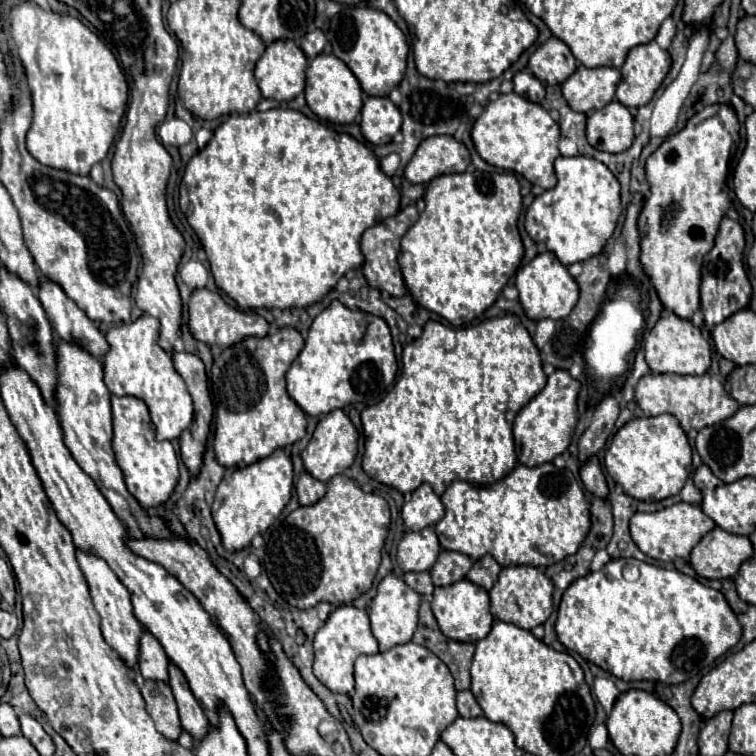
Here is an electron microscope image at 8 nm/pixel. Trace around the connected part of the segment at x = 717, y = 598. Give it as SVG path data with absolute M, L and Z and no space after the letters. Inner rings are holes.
M612 559L600 571L576 579L564 591L558 607L556 635L566 649L576 651L580 657L622 681L660 681L676 685L694 677L732 649L742 637L742 627L720 591L680 571L662 569L636 559Z

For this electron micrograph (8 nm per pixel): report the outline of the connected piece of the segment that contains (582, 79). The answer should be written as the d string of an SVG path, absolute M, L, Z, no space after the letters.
M578 67L570 79L562 83L562 95L572 111L590 113L602 109L614 99L616 85L620 81L620 71L614 67Z

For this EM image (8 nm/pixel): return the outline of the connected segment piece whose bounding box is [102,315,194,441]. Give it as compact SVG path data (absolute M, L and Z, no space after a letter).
M142 315L134 323L108 329L106 341L110 349L102 361L104 383L110 389L110 393L118 397L132 395L144 399L144 403L150 409L150 417L156 429L156 439L172 441L180 437L180 433L192 423L194 407L184 379L178 375L178 371L172 365L172 357L158 345L158 327L160 323L154 317Z

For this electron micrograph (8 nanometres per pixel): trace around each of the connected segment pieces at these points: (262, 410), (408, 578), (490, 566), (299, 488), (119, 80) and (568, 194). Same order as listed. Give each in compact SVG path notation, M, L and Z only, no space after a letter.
M284 327L268 333L262 339L248 337L228 349L222 349L212 367L212 397L216 405L214 457L222 467L244 467L284 449L306 435L306 415L286 393L286 371L302 351L304 341L296 329Z
M422 571L422 573L404 573L402 579L404 579L404 583L408 587L412 587L422 597L426 597L426 599L432 597L434 585L432 585L432 579L430 579L430 573L428 571Z
M486 555L486 557L478 559L478 561L474 561L474 565L472 565L472 569L468 571L466 579L472 581L474 585L478 585L478 587L490 591L490 587L492 587L494 581L498 579L500 569L502 569L502 567L494 561L494 557L492 557L492 555Z
M302 473L296 483L296 495L300 505L314 505L320 501L326 493L326 485L318 479L314 479L310 473Z
M20 1L16 3L12 9L10 9L10 39L12 39L12 45L24 65L24 71L26 71L26 83L32 91L32 105L34 105L34 119L32 119L32 125L30 125L30 131L26 135L26 147L30 151L30 155L34 159L38 159L42 165L48 165L48 167L54 167L54 169L64 169L64 171L74 171L78 175L88 175L90 173L90 167L94 163L100 163L106 155L108 155L108 149L114 141L114 135L118 131L118 125L120 125L120 119L126 111L126 101L128 101L128 85L126 85L126 79L124 79L124 73L114 57L114 53L100 41L100 37L96 33L92 33L78 17L72 17L68 13L56 13L56 11L46 11L42 9L36 1Z
M582 155L580 157L558 157L554 161L554 171L558 177L556 187L544 191L532 201L524 217L524 227L526 227L526 233L532 237L532 241L544 243L546 249L552 251L562 265L572 265L572 263L580 263L580 261L586 261L598 255L604 249L606 241L612 237L618 217L622 215L620 183L604 163L592 157L582 157Z

